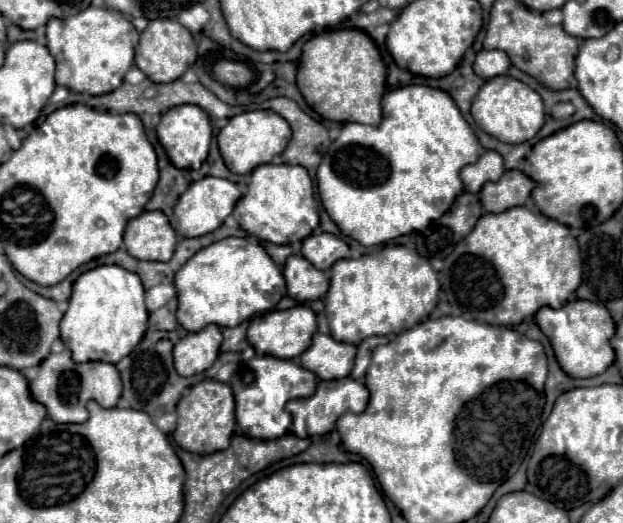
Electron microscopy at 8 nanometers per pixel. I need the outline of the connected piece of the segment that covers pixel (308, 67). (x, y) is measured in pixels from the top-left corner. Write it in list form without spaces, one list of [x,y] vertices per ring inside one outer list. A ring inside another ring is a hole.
[[[327,29],[312,36],[302,48],[296,84],[308,106],[326,120],[376,126],[382,118],[380,100],[386,90],[386,66],[372,38],[360,29]]]

